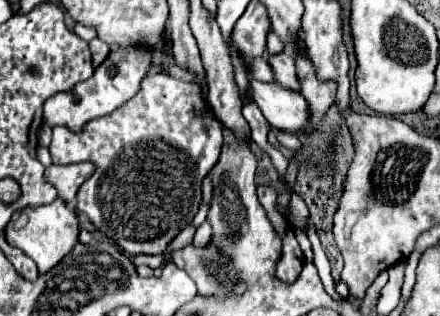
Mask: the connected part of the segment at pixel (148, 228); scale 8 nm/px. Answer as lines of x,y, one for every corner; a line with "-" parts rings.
160,72
160,74
150,74
144,80
138,96
134,96
132,100
128,100
128,104
120,106
116,112
112,112
108,116
102,116
98,120
86,122
80,132
72,132
66,126
54,126
52,128
50,156
52,156
52,162
54,164
66,166
66,164
76,164
76,162
92,162
96,166
94,176
88,178
80,186
80,190
78,190
76,210
78,212
84,212
90,218
90,222
100,232
104,232
110,240
114,240
124,252
128,252
128,254
162,254
168,248
168,244
176,238
176,234
180,230
184,230
192,222
192,218
196,216
196,212
200,208
200,202
202,202
202,180
210,172
212,164
216,164
216,160
220,156
220,148
222,148
222,130
220,130
220,124
212,116
208,116
208,118
202,116
202,112
204,112
204,98
202,98
202,90
196,84
190,84
190,82
184,82
184,80
178,80
178,78
172,78
172,76

